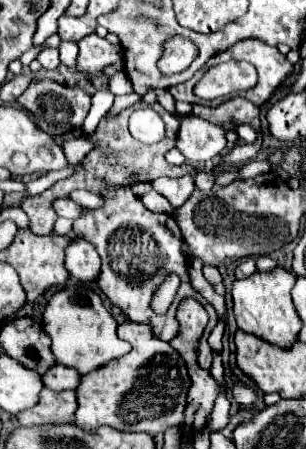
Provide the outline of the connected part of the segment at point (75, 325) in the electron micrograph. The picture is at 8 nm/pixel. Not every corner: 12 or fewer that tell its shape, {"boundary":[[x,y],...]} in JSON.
{"boundary":[[86,286],[44,310],[56,362],[88,374],[128,354],[118,322]]}

